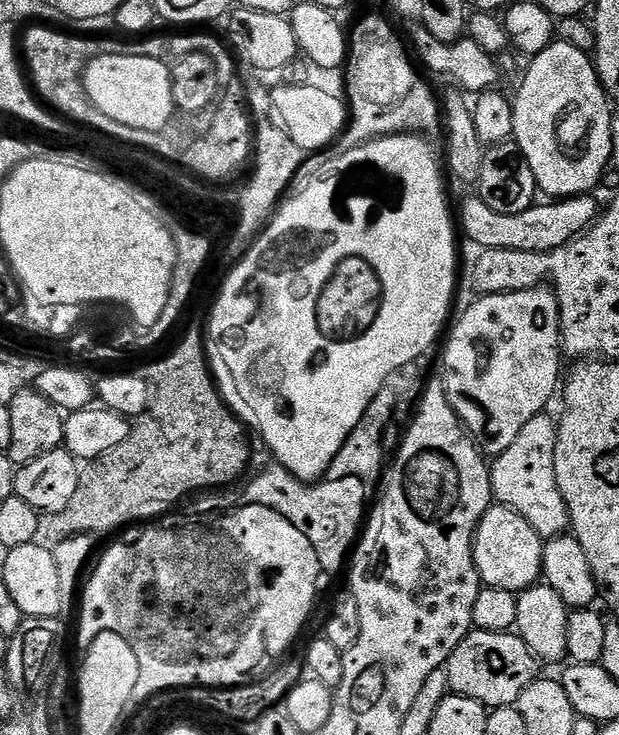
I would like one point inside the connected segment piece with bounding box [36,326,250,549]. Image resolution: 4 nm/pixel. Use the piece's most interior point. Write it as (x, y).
(187, 441)

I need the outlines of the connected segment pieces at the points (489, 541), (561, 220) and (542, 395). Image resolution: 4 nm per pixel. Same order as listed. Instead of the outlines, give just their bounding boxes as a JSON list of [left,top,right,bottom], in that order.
[[472,503,545,594],[458,194,598,252],[442,286,562,458]]

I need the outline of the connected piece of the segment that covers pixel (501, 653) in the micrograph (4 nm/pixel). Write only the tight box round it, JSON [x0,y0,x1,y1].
[446,631,538,710]

